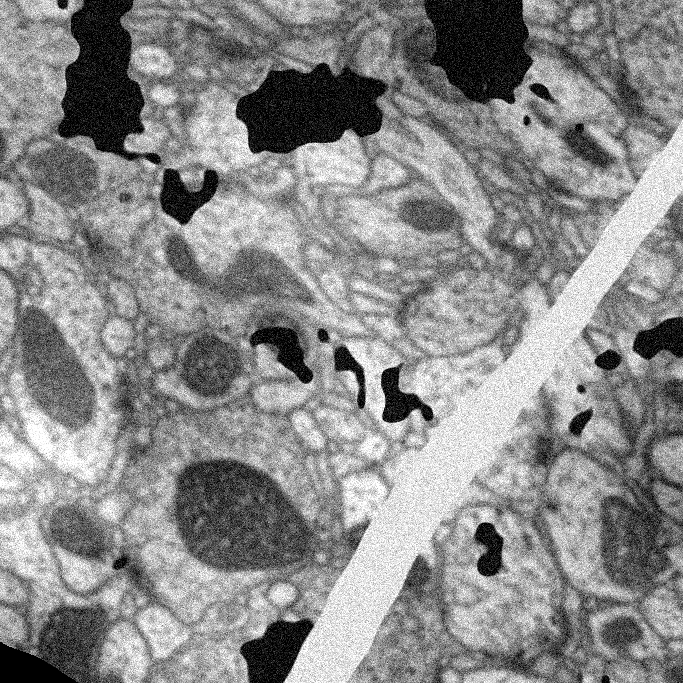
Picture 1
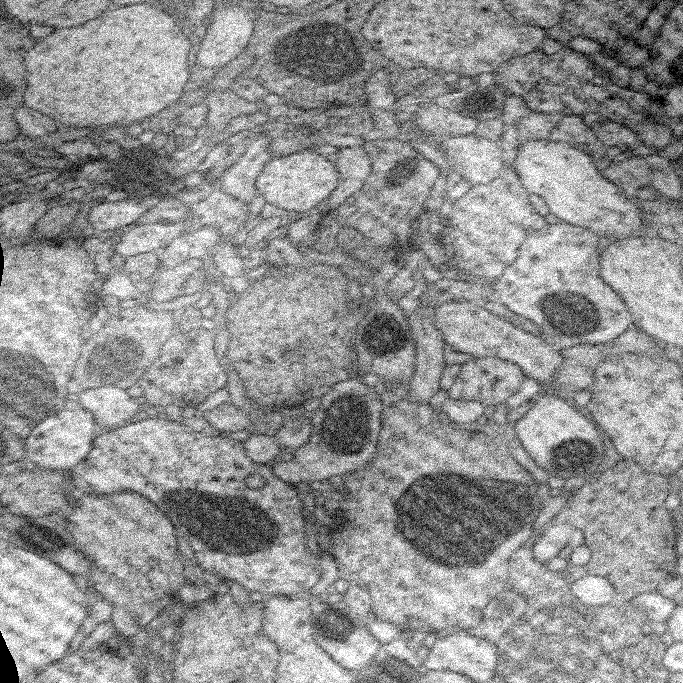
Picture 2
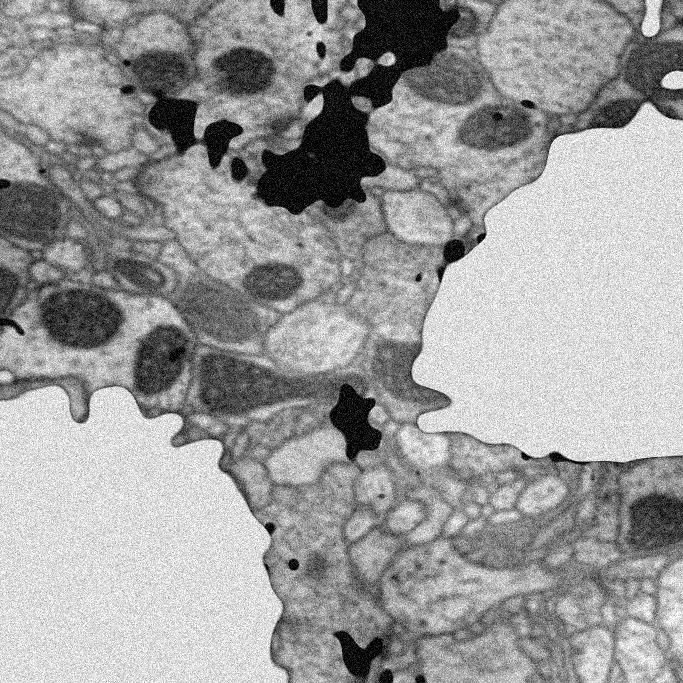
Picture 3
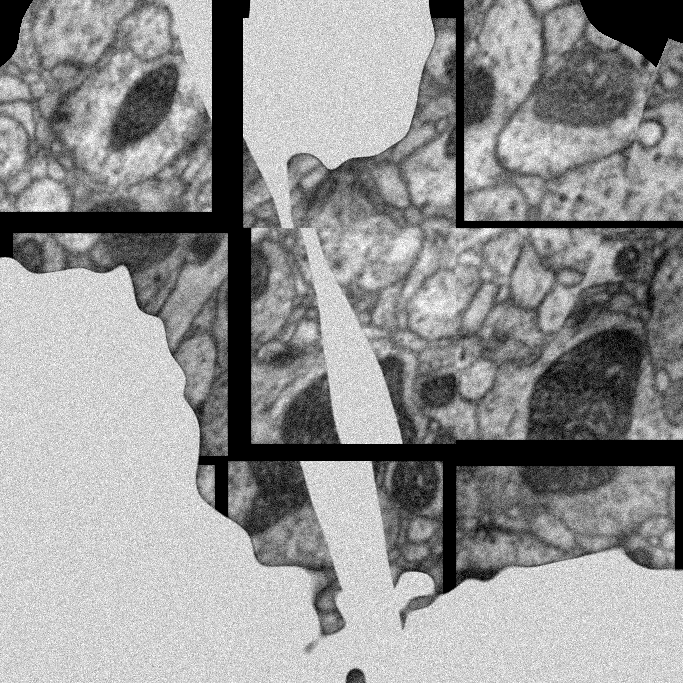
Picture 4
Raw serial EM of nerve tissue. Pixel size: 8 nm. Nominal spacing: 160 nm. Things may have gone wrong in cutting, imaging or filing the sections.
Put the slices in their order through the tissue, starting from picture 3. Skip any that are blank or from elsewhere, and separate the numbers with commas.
3, 4, 1, 2

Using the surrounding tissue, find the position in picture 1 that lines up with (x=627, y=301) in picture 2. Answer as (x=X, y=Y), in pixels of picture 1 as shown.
(x=552, y=490)

